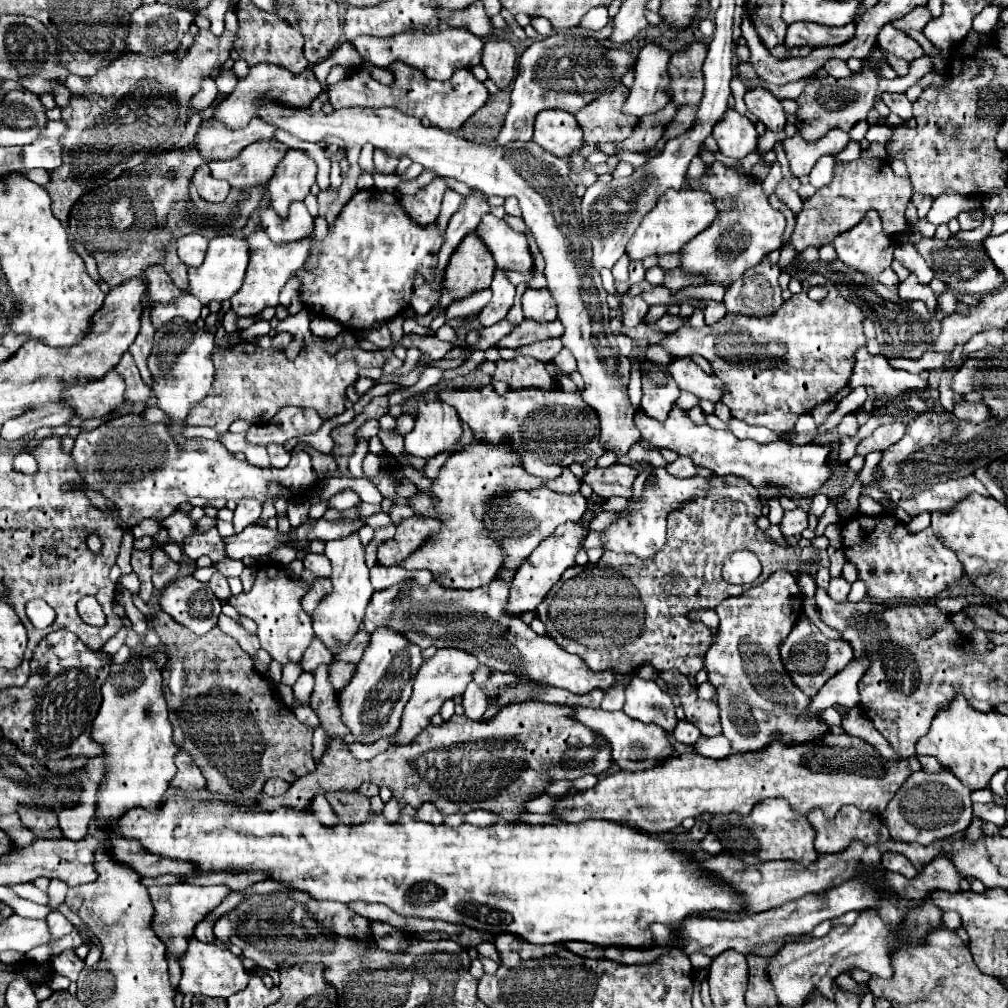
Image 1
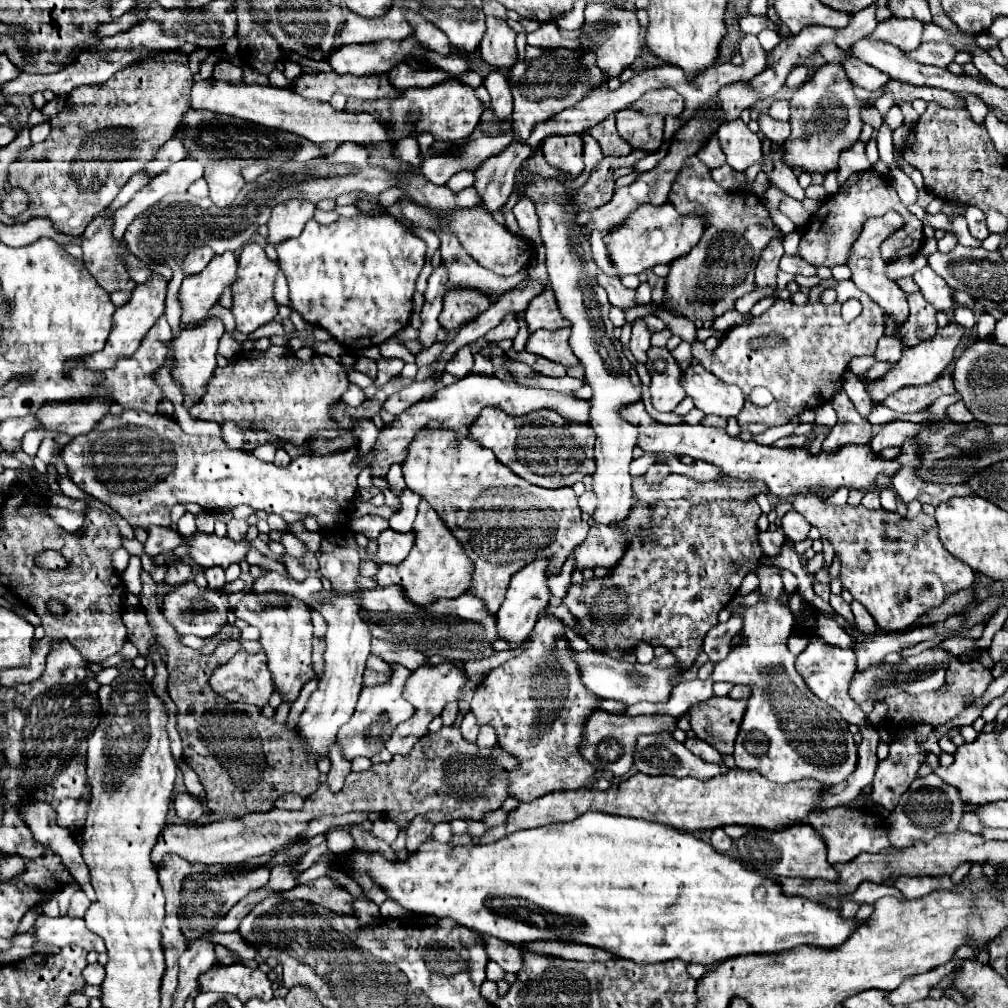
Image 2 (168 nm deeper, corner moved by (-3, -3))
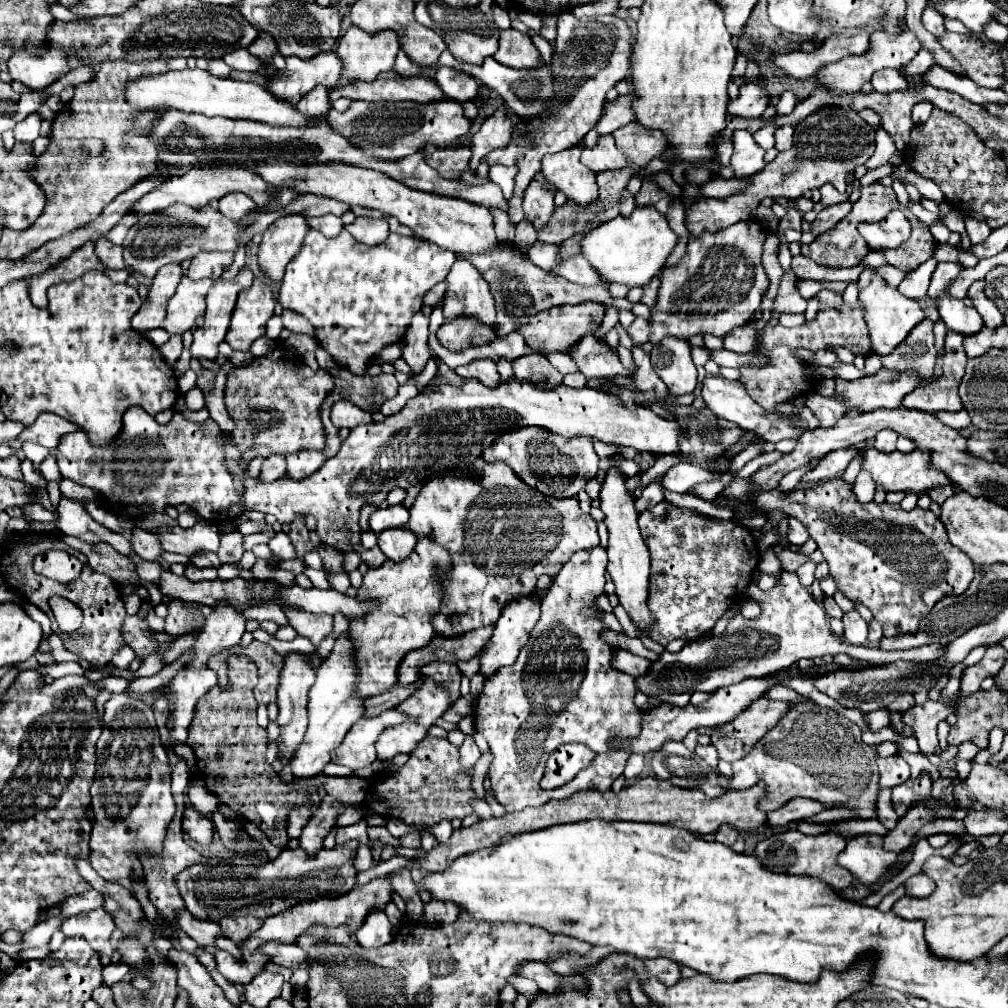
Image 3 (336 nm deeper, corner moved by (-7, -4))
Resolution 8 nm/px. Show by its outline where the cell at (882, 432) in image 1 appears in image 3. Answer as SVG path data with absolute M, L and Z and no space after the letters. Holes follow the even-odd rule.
M880 430L876 434L876 442L874 446L882 452L892 452L896 450L896 440L898 440L898 434L896 432L888 432L888 430Z

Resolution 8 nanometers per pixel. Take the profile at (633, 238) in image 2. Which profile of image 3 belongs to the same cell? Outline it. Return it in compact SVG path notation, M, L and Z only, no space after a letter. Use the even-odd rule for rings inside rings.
M636 206L630 216L616 216L588 232L582 240L582 254L604 280L628 284L632 288L644 286L652 276L658 276L676 244L678 236L668 226L664 214L654 206Z

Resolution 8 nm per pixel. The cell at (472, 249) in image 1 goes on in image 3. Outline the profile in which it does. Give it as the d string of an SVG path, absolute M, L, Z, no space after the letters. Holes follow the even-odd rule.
M460 316L456 320L444 322L438 328L438 340L448 350L464 350L468 346L478 346L492 342L496 338L492 326L480 324L478 320L472 320L472 316Z

